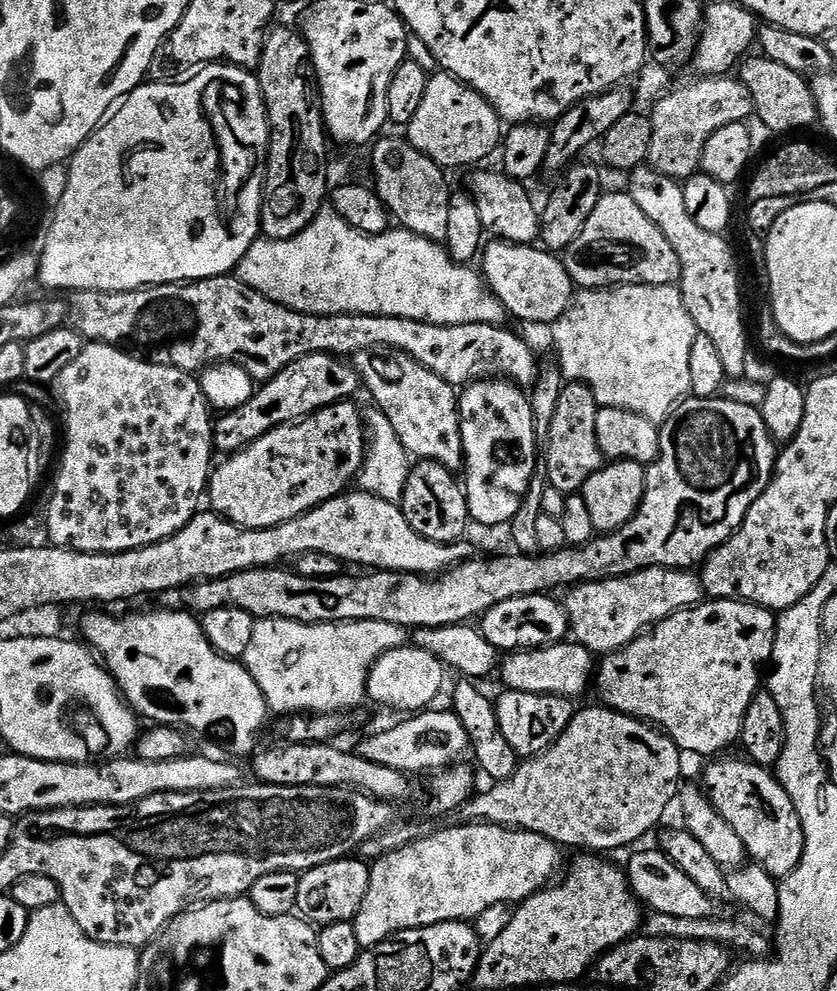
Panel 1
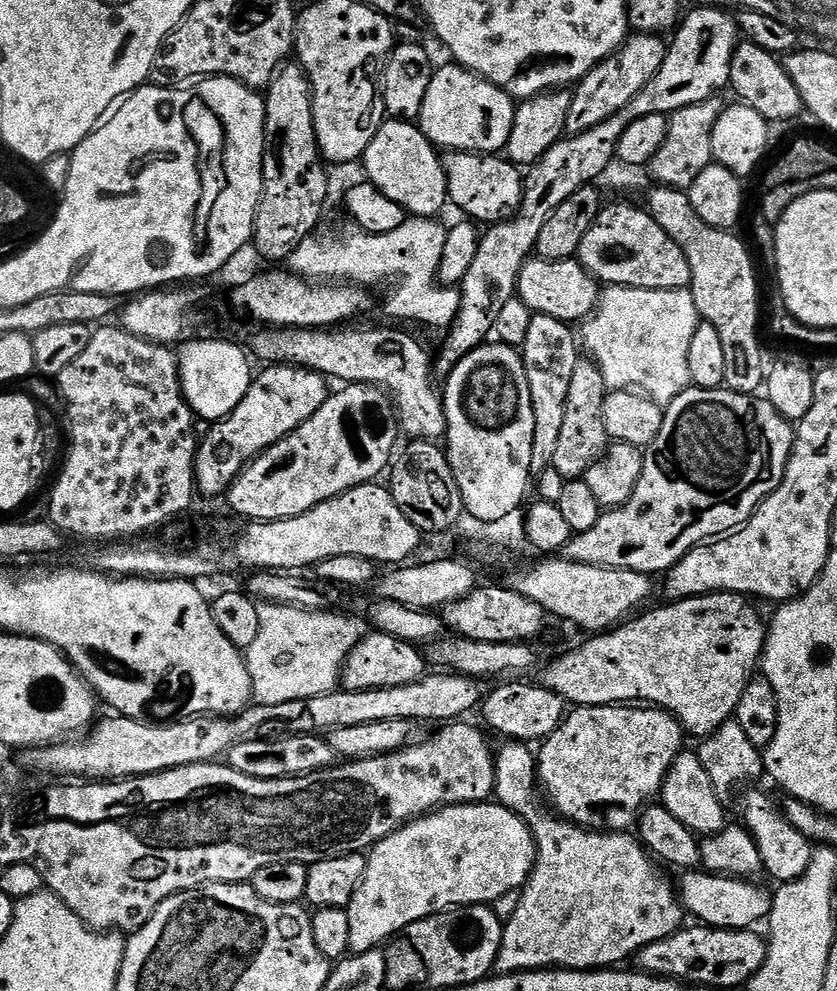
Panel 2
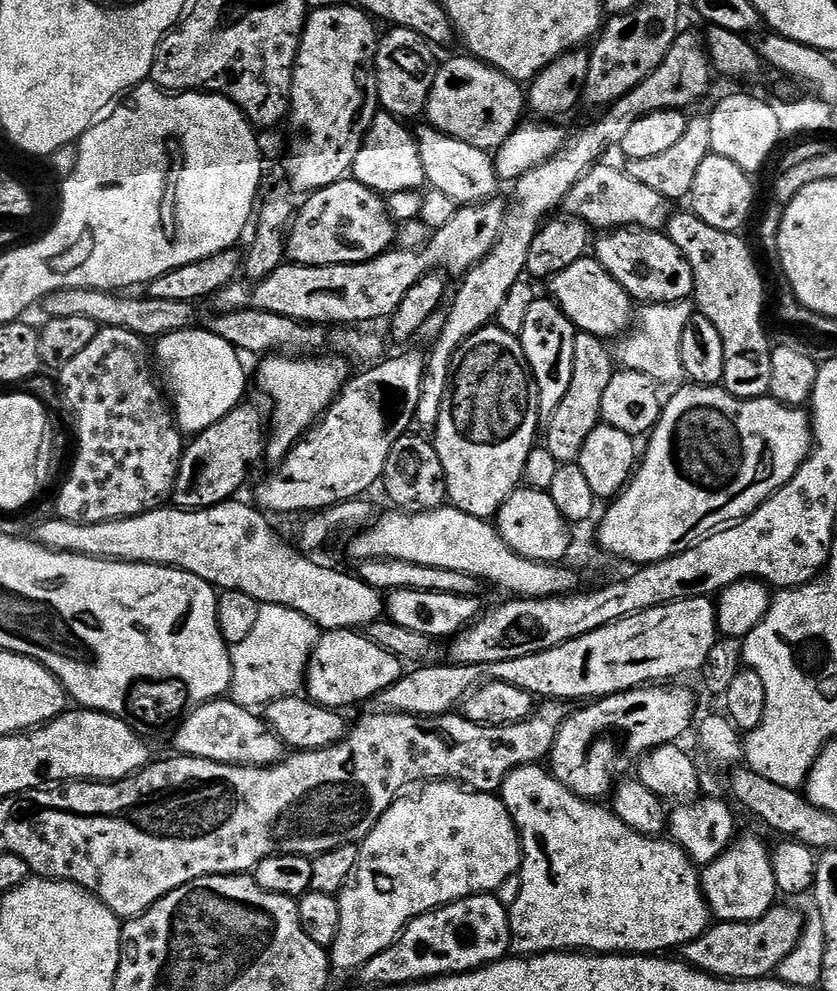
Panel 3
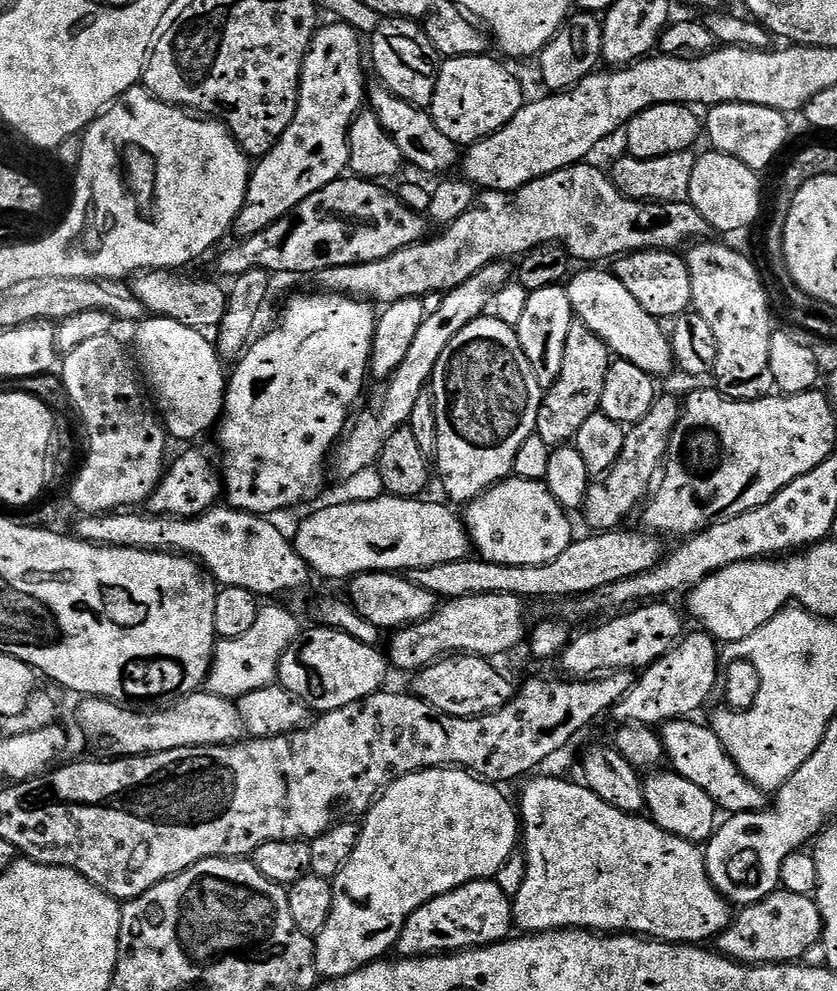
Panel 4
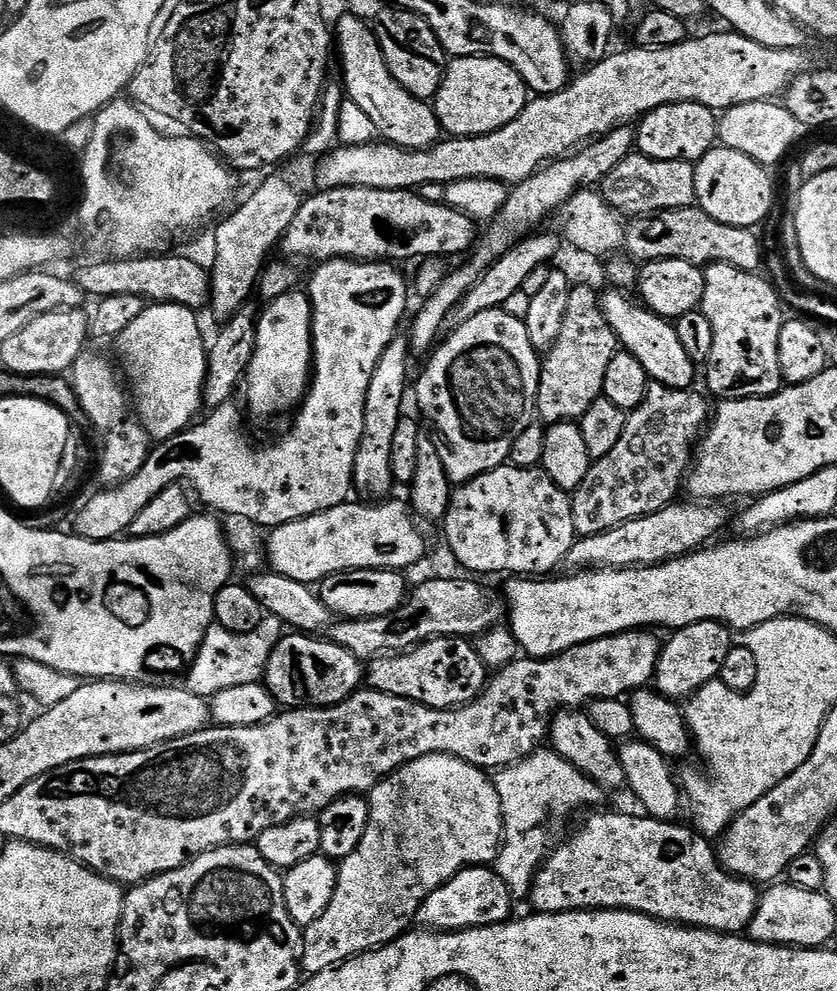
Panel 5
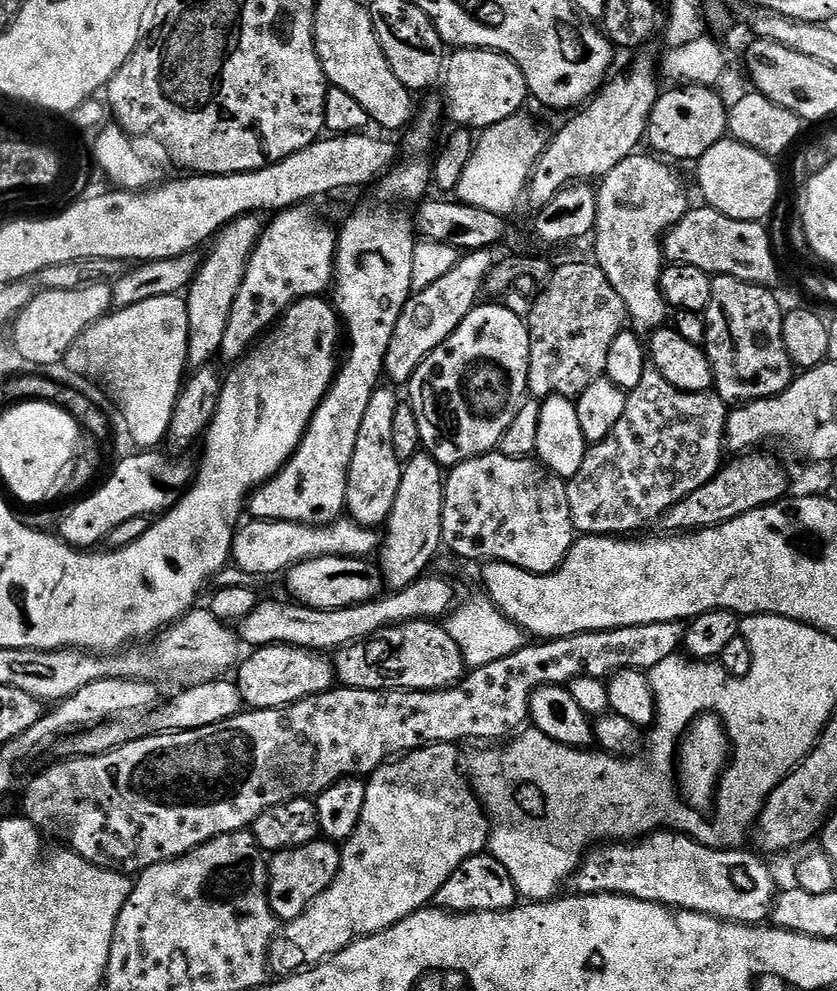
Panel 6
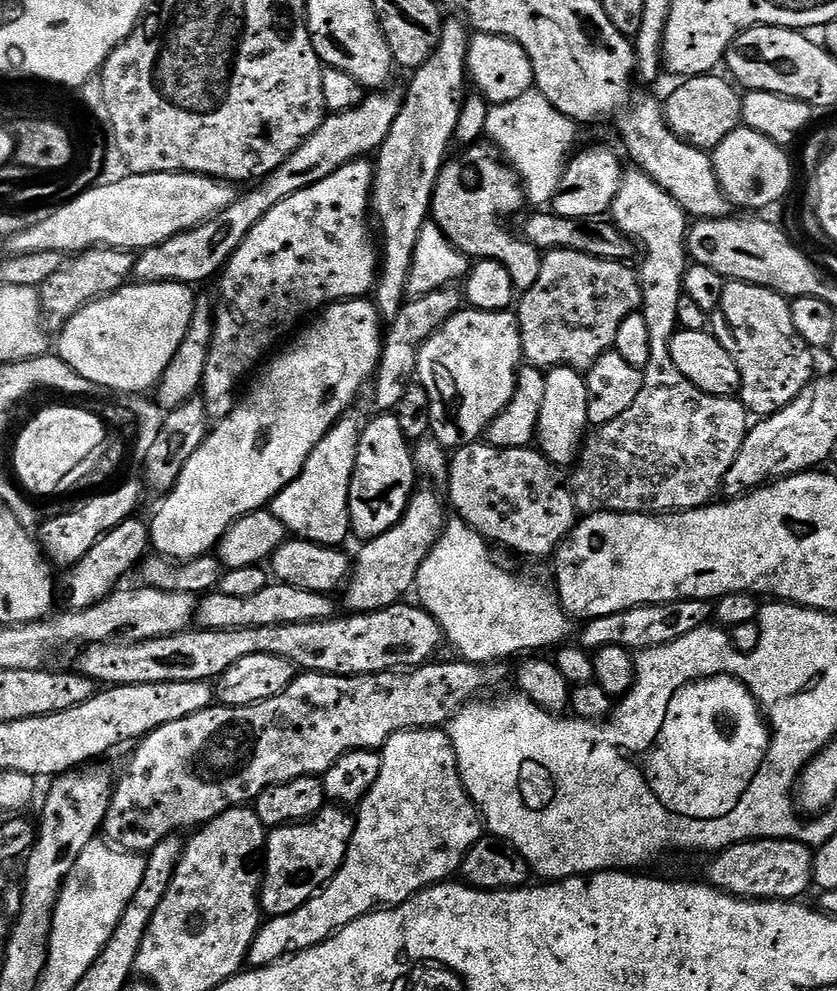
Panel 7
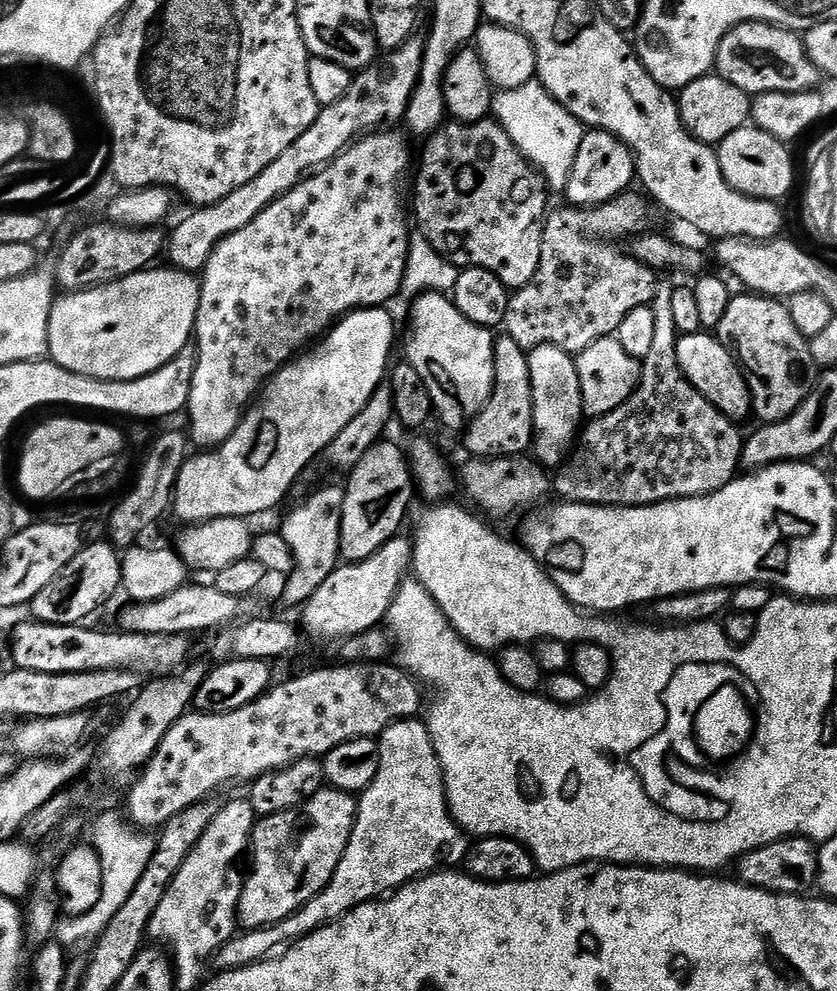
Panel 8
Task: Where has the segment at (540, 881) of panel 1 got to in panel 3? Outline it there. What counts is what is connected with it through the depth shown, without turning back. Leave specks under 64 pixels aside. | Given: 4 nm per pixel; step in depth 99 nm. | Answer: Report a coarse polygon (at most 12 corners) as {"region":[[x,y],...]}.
{"region":[[499,795],[397,798],[338,893],[355,973],[414,918],[519,873]]}

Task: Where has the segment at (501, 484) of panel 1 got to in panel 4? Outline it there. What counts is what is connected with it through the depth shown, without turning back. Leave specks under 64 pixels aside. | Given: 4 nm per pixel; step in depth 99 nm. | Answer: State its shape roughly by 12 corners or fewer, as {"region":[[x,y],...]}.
{"region":[[483,315],[430,392],[434,464],[464,506],[513,475],[542,385],[517,329]]}

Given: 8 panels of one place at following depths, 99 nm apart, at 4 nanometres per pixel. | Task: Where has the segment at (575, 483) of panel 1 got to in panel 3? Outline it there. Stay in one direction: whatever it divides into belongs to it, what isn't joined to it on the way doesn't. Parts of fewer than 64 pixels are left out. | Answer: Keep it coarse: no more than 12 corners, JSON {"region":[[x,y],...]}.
{"region":[[577,331],[570,388],[547,421],[556,463],[577,463],[601,423],[614,356]]}

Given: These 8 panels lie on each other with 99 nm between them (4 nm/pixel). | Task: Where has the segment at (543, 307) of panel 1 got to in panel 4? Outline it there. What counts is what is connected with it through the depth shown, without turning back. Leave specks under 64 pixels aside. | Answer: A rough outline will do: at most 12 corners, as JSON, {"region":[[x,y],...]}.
{"region":[[588,266],[567,285],[579,323],[654,378],[677,367],[669,333]]}

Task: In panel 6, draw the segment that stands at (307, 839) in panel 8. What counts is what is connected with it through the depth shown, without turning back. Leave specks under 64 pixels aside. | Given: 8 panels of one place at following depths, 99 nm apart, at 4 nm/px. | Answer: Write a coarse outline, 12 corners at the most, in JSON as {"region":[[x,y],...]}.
{"region":[[323,838],[277,852],[268,901],[298,918],[334,882],[341,849]]}

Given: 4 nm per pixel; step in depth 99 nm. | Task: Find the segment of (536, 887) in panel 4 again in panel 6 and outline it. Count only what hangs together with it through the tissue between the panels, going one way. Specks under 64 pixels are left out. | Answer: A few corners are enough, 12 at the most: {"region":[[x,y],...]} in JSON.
{"region":[[661,830],[585,855],[570,884],[731,924],[778,895],[763,860]]}

